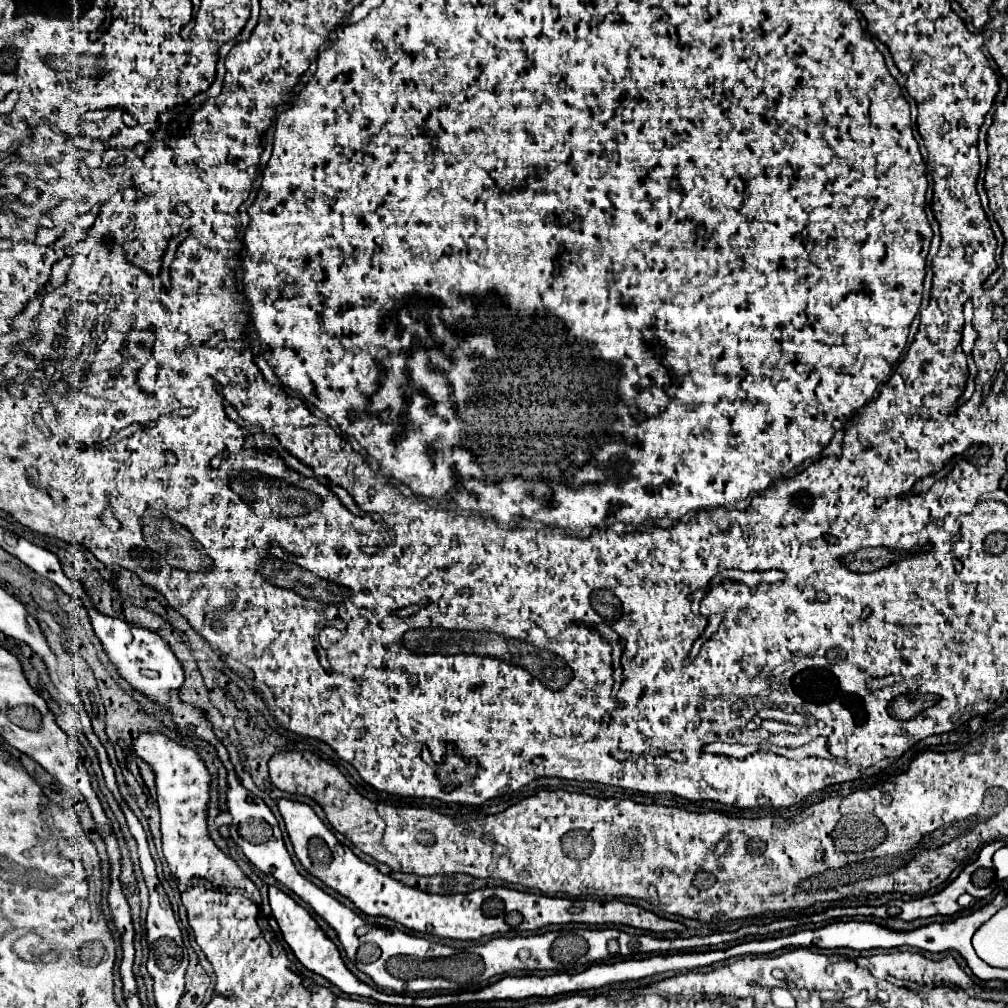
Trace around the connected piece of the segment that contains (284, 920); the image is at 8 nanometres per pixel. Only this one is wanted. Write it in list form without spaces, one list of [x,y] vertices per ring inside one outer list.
[[[270,887],[268,889],[268,895],[270,895],[270,907],[272,907],[272,913],[274,913],[274,919],[276,923],[280,925],[280,931],[284,935],[284,941],[290,945],[290,949],[294,951],[294,955],[298,957],[298,961],[322,975],[324,979],[328,979],[332,985],[336,985],[340,991],[348,993],[348,995],[358,995],[358,997],[370,997],[370,999],[376,999],[380,1003],[390,1003],[390,1005],[402,1005],[402,1006],[414,1006],[414,999],[408,997],[408,995],[390,995],[390,993],[382,993],[366,983],[362,983],[360,979],[356,979],[348,969],[346,965],[342,963],[342,957],[340,957],[340,951],[336,949],[336,945],[326,937],[326,933],[320,929],[320,925],[314,921],[314,917],[304,909],[300,907],[298,903],[294,903],[292,897],[288,897],[284,891],[280,891],[278,887]]]

